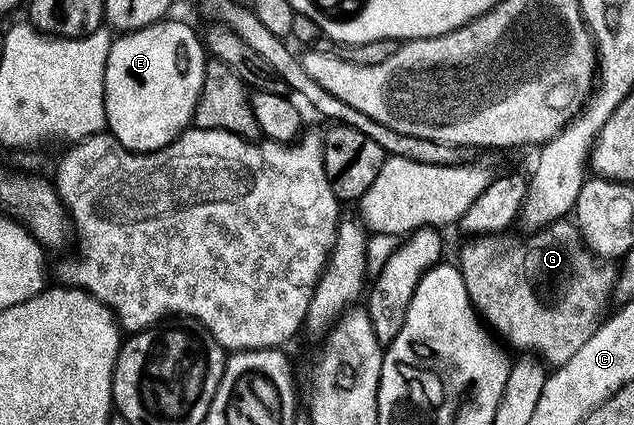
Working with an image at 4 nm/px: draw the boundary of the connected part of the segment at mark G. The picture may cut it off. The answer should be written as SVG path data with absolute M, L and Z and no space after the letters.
M568 219L535 230L525 241L504 239L500 235L472 237L460 249L458 268L472 306L514 348L529 349L548 367L566 363L600 326L600 312L616 292L617 266L597 257Z

